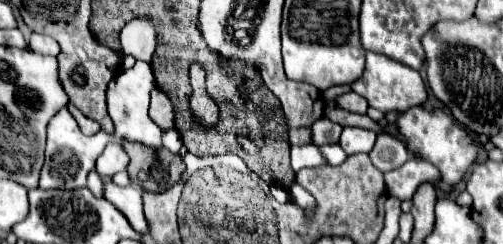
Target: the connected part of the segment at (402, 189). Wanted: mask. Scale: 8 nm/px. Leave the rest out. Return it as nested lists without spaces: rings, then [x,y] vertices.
[[[409,159],[403,167],[385,173],[387,193],[397,199],[411,199],[419,183],[435,179],[441,179],[441,171],[429,161],[415,161],[415,159]]]

